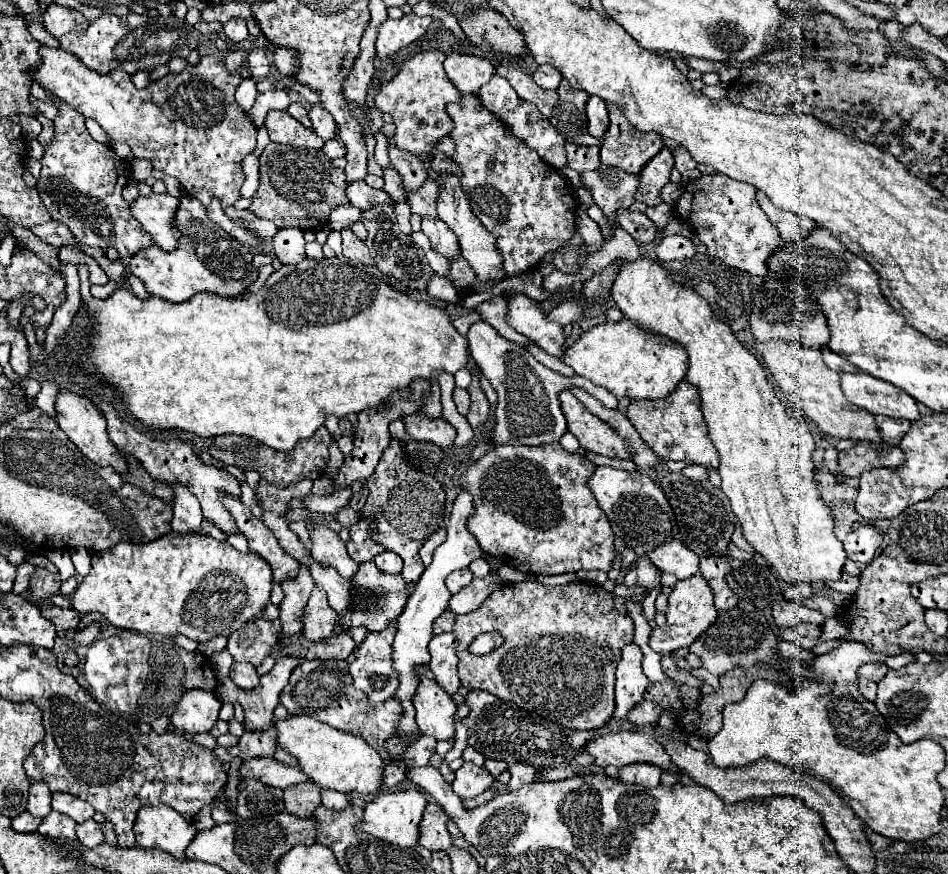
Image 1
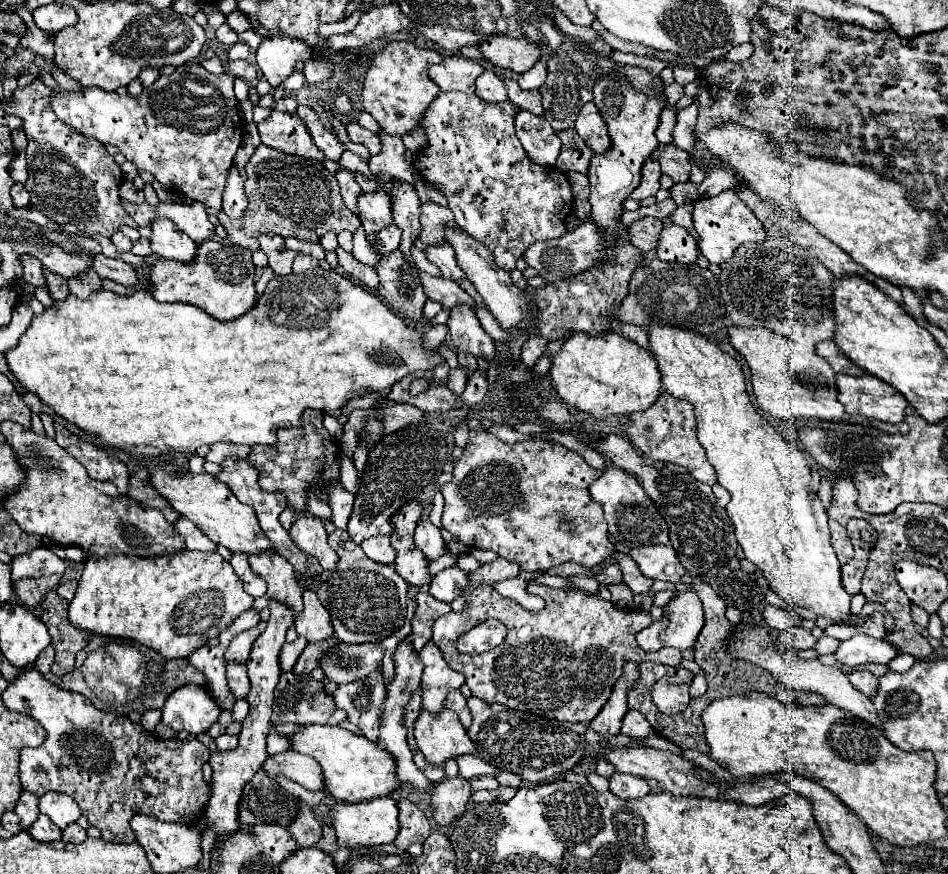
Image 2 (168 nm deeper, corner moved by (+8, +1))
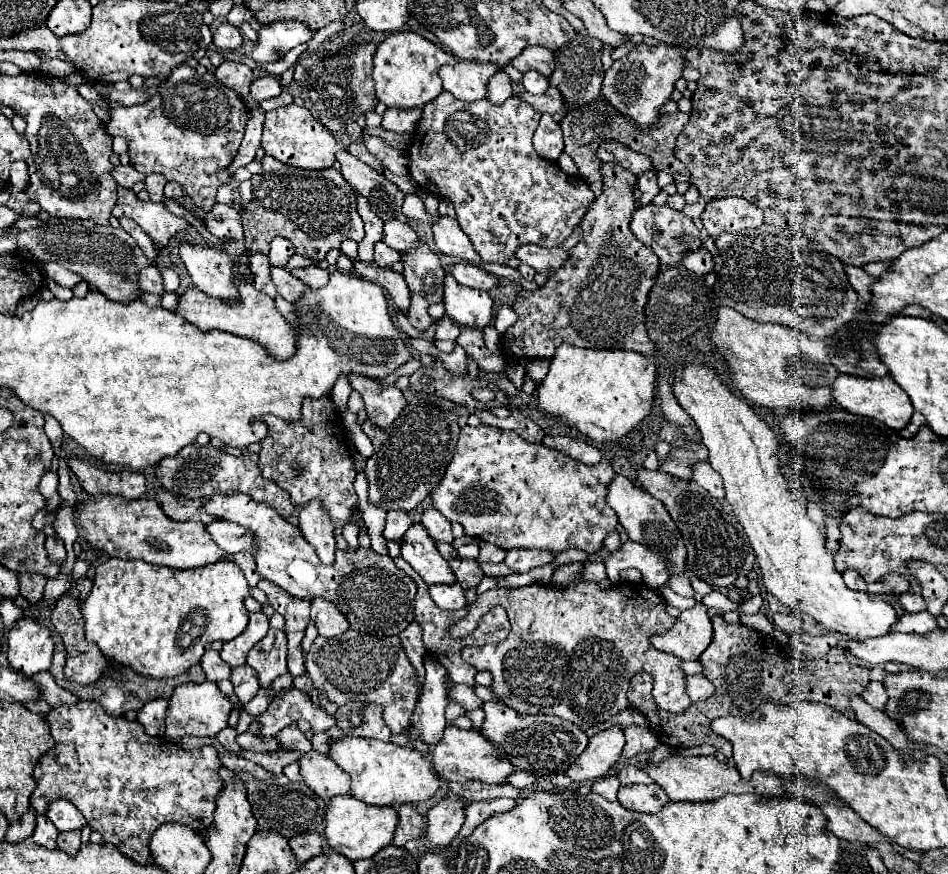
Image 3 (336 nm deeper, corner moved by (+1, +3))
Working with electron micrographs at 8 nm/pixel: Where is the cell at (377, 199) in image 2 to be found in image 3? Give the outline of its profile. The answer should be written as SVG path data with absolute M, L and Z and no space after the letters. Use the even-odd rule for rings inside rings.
M389 220L389 222L385 222L385 238L383 238L383 242L389 248L403 254L405 250L413 248L413 242L417 242L417 234L413 232L413 228L409 224L403 224L399 220Z

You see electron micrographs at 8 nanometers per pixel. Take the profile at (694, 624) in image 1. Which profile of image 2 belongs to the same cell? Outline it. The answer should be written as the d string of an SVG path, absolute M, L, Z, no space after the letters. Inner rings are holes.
M678 592L662 610L664 616L660 620L654 620L646 630L636 634L638 646L644 652L656 652L664 646L690 648L704 626L704 610L696 592Z

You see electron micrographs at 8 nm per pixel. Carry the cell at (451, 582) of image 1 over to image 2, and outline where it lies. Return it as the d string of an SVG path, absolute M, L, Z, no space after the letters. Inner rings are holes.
M450 566L450 568L438 572L432 578L432 582L430 582L430 594L436 600L442 600L442 602L450 604L468 584L470 584L468 574L462 572L458 566Z

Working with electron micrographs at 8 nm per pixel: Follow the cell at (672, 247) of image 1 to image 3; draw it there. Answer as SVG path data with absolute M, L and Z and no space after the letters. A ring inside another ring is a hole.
M701 248L697 252L691 252L691 254L685 254L683 258L683 266L695 274L707 274L713 270L713 258L709 254L707 248Z

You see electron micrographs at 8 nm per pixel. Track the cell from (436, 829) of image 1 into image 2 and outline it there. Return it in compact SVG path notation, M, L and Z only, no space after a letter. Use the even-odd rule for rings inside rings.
M398 800L400 808L400 834L394 840L394 844L402 850L406 850L412 844L424 844L426 836L430 836L432 826L424 812L410 800Z

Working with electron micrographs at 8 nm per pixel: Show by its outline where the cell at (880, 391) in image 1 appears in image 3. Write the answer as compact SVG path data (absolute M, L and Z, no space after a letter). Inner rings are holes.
M839 374L837 380L831 384L831 394L833 394L833 400L843 410L857 416L879 420L893 430L903 430L913 416L913 406L909 396L891 378L857 378L851 374Z

